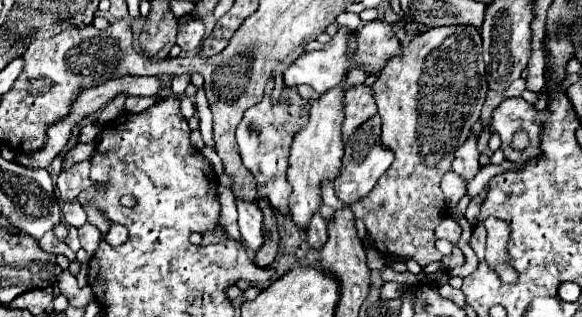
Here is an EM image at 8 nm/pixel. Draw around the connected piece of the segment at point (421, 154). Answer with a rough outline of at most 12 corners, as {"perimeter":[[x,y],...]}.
{"perimeter":[[437,27],[371,89],[395,159],[351,211],[443,257],[439,183],[487,95],[479,31]]}

